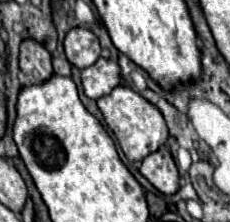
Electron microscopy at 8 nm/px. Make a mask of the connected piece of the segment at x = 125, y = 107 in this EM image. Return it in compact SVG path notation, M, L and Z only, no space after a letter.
M125 85L115 87L109 95L97 99L97 105L103 113L107 127L115 133L115 137L117 137L117 141L129 161L145 159L151 151L157 151L167 141L169 133L167 133L167 125L165 125L161 111L153 103L143 99L131 87L125 87Z

